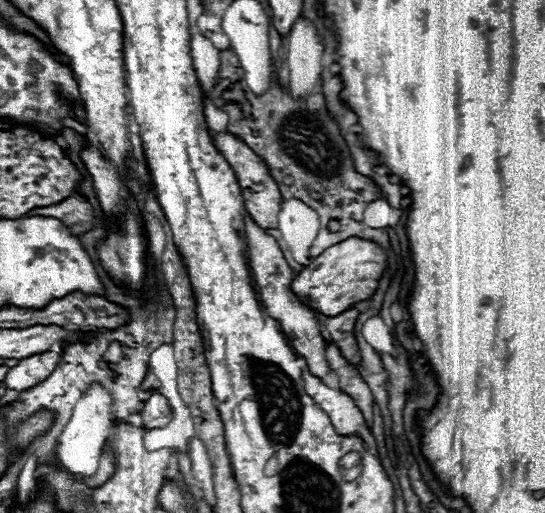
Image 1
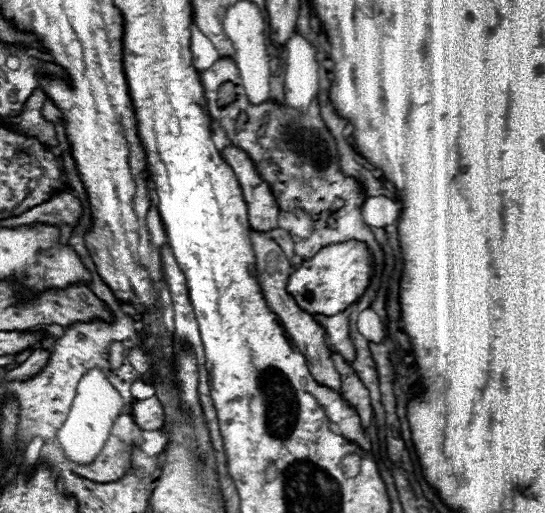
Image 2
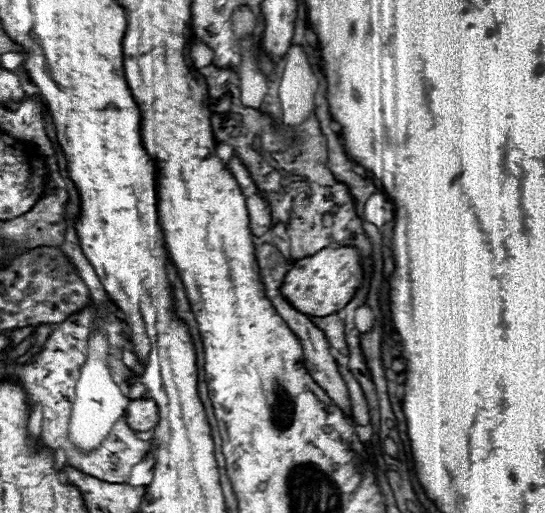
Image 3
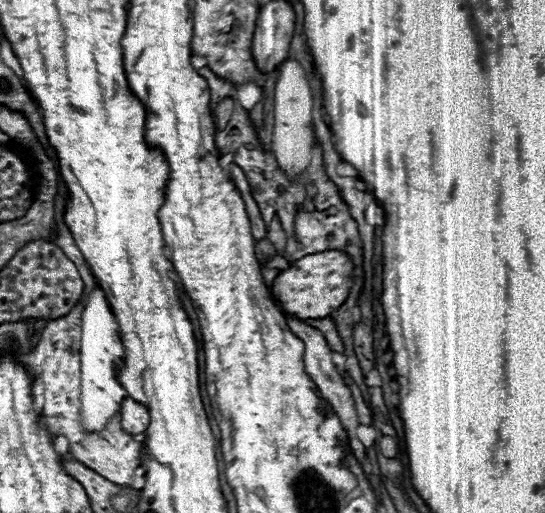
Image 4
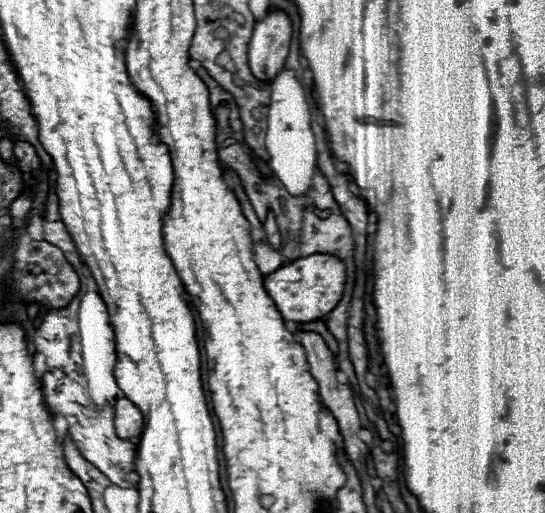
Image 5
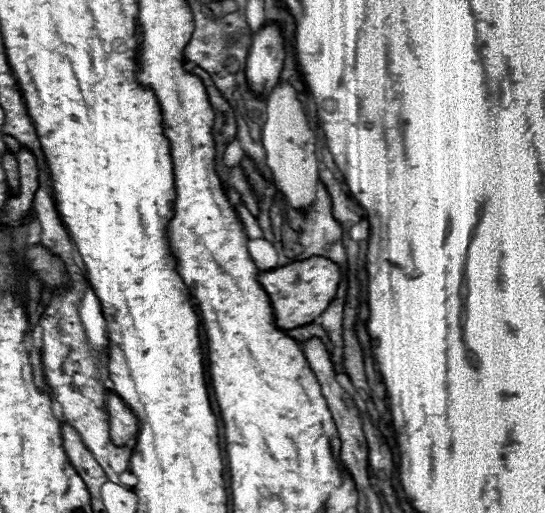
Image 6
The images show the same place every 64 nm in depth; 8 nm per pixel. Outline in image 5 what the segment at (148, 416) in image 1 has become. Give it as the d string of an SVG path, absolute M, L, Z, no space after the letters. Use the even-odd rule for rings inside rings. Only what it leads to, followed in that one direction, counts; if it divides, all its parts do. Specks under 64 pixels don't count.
M118 398L114 402L114 424L116 424L116 436L120 440L130 440L134 436L140 436L142 432L142 412L126 398Z

